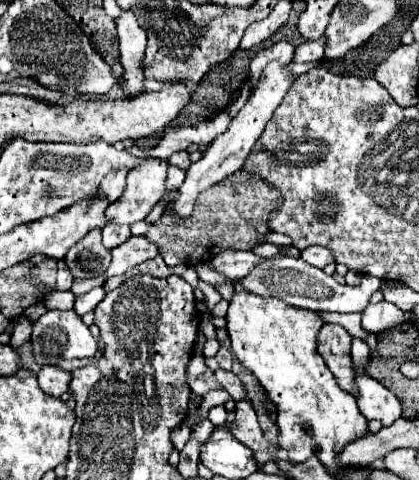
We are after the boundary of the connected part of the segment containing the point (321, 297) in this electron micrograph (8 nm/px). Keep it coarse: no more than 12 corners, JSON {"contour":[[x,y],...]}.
{"contour":[[265,258],[239,280],[261,298],[363,312],[381,280],[339,284],[303,258]]}

